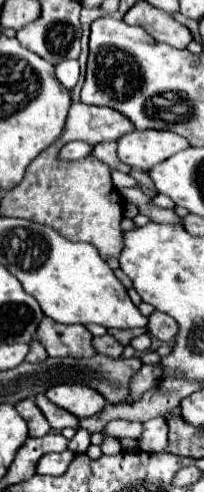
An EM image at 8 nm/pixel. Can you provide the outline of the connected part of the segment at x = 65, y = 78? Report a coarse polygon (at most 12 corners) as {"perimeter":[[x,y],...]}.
{"perimeter":[[61,60],[55,66],[59,82],[73,90],[79,80],[79,62]]}

